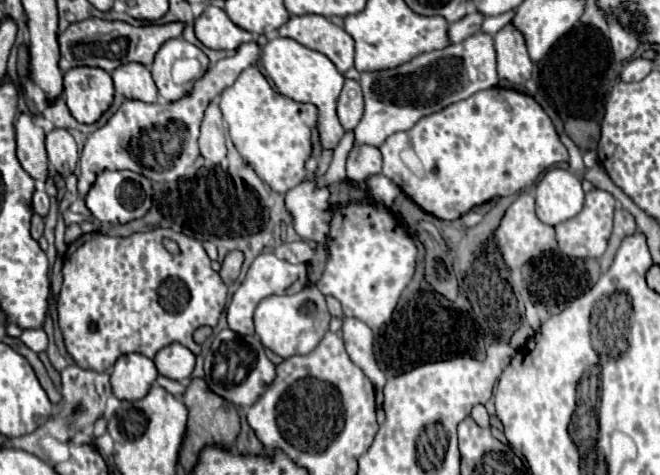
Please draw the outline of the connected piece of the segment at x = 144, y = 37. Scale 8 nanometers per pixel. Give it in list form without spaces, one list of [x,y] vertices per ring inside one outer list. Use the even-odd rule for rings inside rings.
[[[87,18],[77,24],[71,24],[67,30],[59,34],[60,61],[59,68],[67,72],[73,66],[97,66],[107,72],[113,72],[123,62],[141,62],[143,66],[151,66],[157,50],[171,38],[179,38],[183,34],[183,22],[169,24],[147,24],[147,26],[131,26],[127,22],[109,22],[101,18]]]

